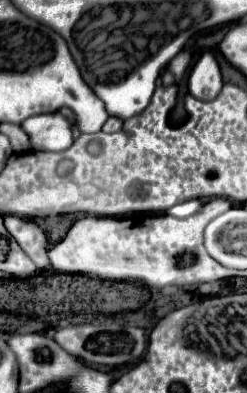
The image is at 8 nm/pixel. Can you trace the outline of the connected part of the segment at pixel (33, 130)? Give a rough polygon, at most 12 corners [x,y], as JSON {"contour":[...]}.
{"contour":[[62,113],[30,117],[32,149],[64,151],[72,123]]}

